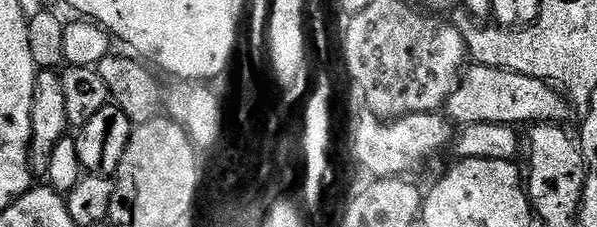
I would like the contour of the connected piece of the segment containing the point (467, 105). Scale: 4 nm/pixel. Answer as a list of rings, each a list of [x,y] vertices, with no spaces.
[[[471,65],[463,73],[461,84],[445,104],[444,114],[451,123],[459,127],[481,122],[513,127],[517,127],[518,122],[562,124],[565,123],[565,118],[572,114],[572,107],[564,97],[563,91],[555,88],[546,79],[524,76],[520,72],[502,70],[498,66],[477,65]]]

